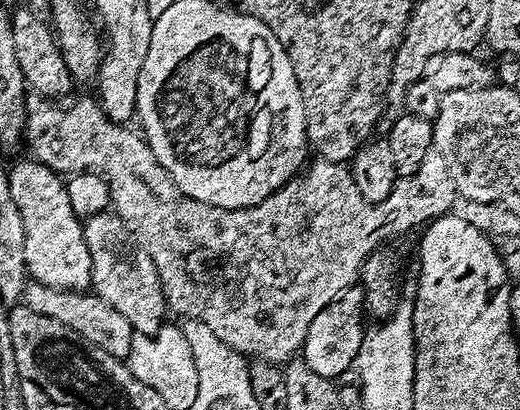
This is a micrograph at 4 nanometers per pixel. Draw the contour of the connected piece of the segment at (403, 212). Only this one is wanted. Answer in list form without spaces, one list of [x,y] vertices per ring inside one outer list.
[[[35,95],[29,96],[26,101],[26,116],[24,119],[24,141],[33,158],[40,161],[48,169],[52,169],[61,175],[75,175],[77,173],[97,173],[108,185],[108,199],[111,212],[117,213],[130,235],[135,239],[137,245],[150,255],[154,267],[160,276],[160,286],[164,292],[164,299],[169,310],[181,313],[181,318],[190,321],[201,321],[210,327],[214,333],[228,349],[233,353],[239,353],[241,358],[255,359],[269,363],[287,363],[297,356],[304,348],[306,331],[310,331],[310,323],[318,316],[318,311],[322,311],[335,297],[340,296],[345,289],[353,288],[357,284],[360,276],[360,268],[364,266],[364,261],[374,250],[381,248],[391,237],[400,237],[410,229],[421,228],[436,217],[442,217],[454,208],[454,201],[458,199],[455,189],[446,171],[446,163],[442,159],[435,146],[427,149],[425,158],[418,165],[413,176],[404,176],[396,179],[393,190],[382,203],[370,203],[362,199],[362,191],[352,178],[351,168],[347,164],[339,161],[313,160],[313,165],[309,169],[301,168],[295,175],[289,176],[288,183],[281,189],[275,189],[269,193],[257,205],[251,205],[245,209],[223,209],[214,207],[210,203],[202,203],[193,197],[187,197],[181,193],[180,188],[173,183],[172,178],[165,173],[163,167],[156,161],[156,157],[150,151],[147,141],[139,132],[131,133],[128,127],[123,124],[109,121],[99,104],[95,100],[90,101],[86,97],[80,97],[77,101],[73,99],[45,99]]]

